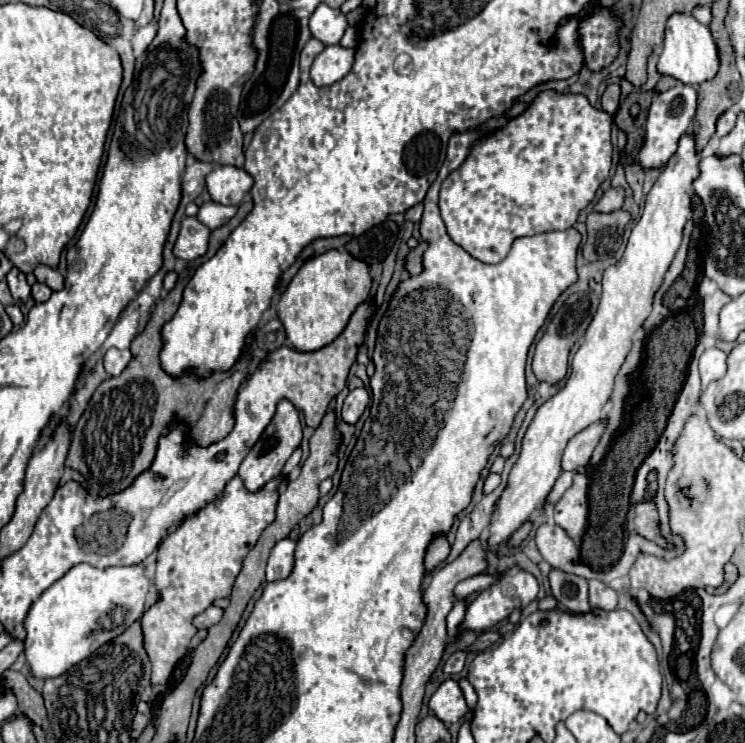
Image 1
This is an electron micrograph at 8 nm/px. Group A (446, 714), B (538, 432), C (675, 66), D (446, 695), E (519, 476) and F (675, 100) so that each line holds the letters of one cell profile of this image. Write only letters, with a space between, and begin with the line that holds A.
A D
B E
C
F

